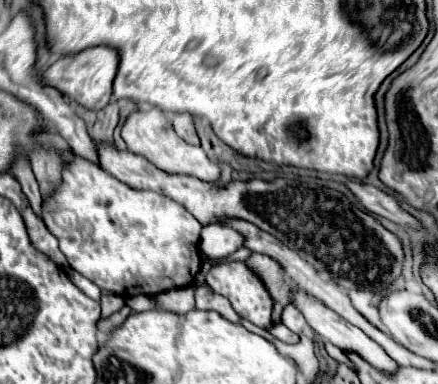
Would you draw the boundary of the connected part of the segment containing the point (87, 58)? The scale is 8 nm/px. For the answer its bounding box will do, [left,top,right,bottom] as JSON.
[38,47,118,111]

